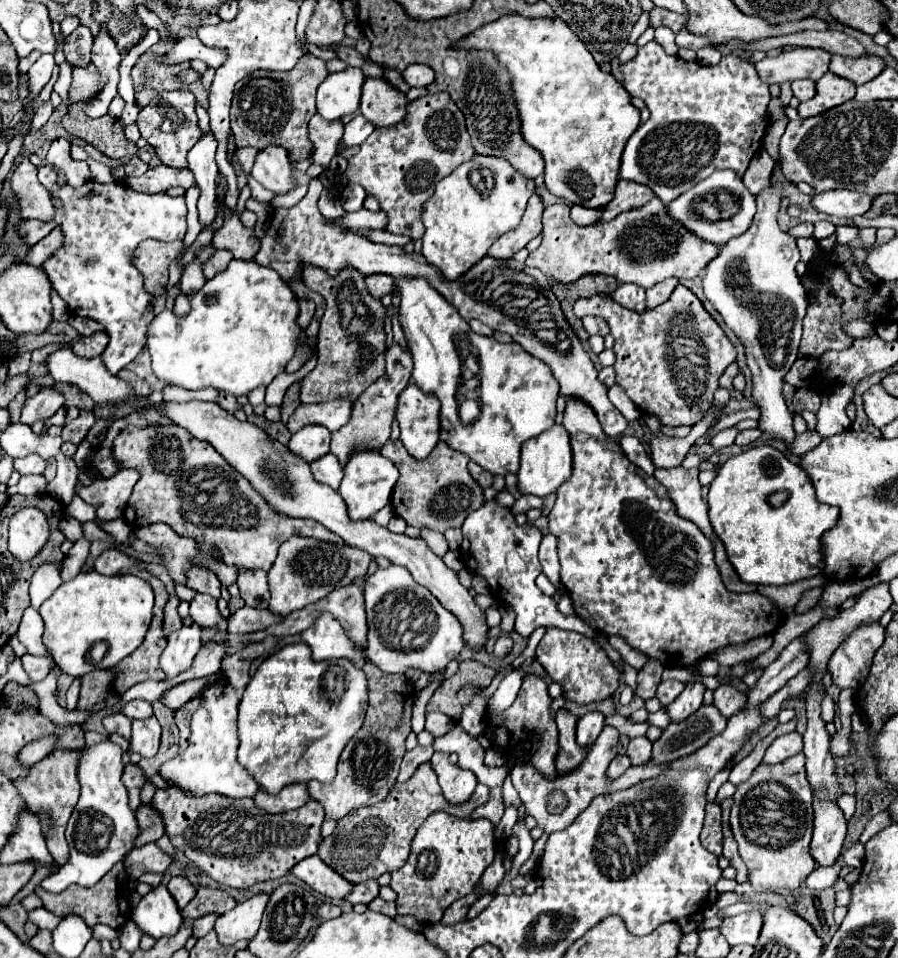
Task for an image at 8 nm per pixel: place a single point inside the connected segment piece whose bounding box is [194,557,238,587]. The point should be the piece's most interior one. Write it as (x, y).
(226, 574)

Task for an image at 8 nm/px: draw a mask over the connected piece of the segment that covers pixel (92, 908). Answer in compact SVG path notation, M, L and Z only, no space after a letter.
M118 863L114 869L110 869L94 887L86 889L86 887L80 887L80 885L70 885L68 889L64 889L62 893L50 893L42 887L36 887L34 891L42 901L44 901L44 907L58 915L58 917L64 917L68 913L78 913L84 917L84 921L94 927L98 923L104 923L108 927L122 927L126 923L126 873L124 873L124 867L122 863Z

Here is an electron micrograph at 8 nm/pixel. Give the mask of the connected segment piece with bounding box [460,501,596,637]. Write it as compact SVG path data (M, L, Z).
M486 501L480 509L470 513L462 525L462 545L460 545L460 557L462 563L472 569L474 573L488 579L492 593L498 601L504 599L504 603L512 605L516 611L516 631L522 637L530 637L534 629L538 627L558 627L558 629L570 629L576 633L582 633L586 637L594 637L596 631L586 625L580 617L564 617L552 597L546 597L536 587L536 577L542 573L542 565L538 561L538 547L542 541L542 533L538 527L526 523L516 525L514 515L509 508L498 505L494 501Z

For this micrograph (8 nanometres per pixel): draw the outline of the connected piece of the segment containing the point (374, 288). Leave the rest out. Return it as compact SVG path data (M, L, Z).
M374 273L374 275L366 277L366 285L368 285L370 295L380 299L394 289L394 279L390 275L384 275L384 273Z

